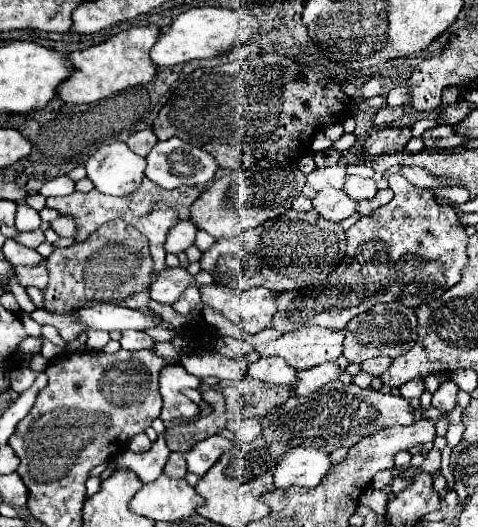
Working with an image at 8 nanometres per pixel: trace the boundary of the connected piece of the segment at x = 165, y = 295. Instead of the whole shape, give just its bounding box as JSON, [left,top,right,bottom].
[149,267,193,305]

